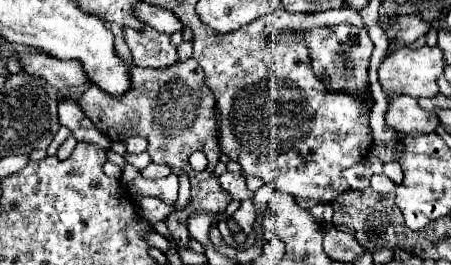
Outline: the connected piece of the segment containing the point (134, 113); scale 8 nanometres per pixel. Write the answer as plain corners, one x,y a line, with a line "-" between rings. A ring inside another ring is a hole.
191,57
187,61
177,61
165,69
133,69
133,87
119,99
105,95
99,87
91,85
83,97
81,107
85,115
93,121
93,125
111,141
125,141
131,135
139,135
149,141
149,155
153,163
165,163
169,167
179,167
189,175
191,181
191,203
187,209
173,211
165,223
177,245
181,249
187,247
191,239
185,233
185,217
189,213
223,213
229,205
229,193
223,193
217,185
217,177
213,177
213,167
219,161
221,149
217,145
217,119
215,119
215,97
209,87
203,83
203,69
-
201,151
207,155
209,163
205,171
195,171
189,165
189,155

